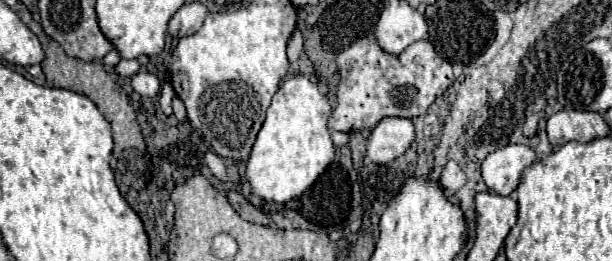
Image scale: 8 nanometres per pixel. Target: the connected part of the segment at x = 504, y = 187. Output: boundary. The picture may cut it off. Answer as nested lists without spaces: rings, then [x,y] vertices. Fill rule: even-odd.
[[[508,144],[490,152],[482,162],[482,178],[490,190],[500,196],[510,196],[516,190],[524,168],[536,162],[536,152],[530,146]]]

